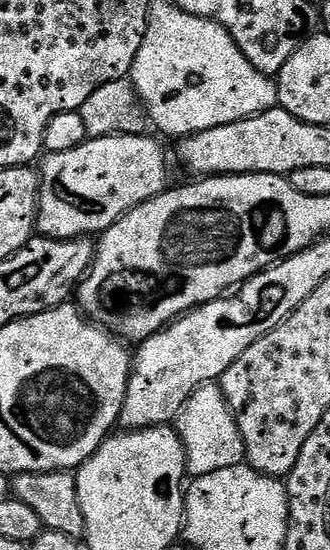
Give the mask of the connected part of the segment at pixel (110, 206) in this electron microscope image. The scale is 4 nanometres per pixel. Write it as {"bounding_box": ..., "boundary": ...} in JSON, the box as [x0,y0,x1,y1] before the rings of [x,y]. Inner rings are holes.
{"bounding_box":[36,134,170,240],"boundary":[[[149,134],[94,136],[86,139],[85,143],[75,146],[75,150],[48,153],[40,161],[39,175],[41,197],[37,203],[36,231],[53,240],[89,238],[94,234],[106,232],[115,221],[127,215],[132,208],[166,191],[170,183],[169,160],[165,157],[165,148],[159,141],[152,140]]]}

